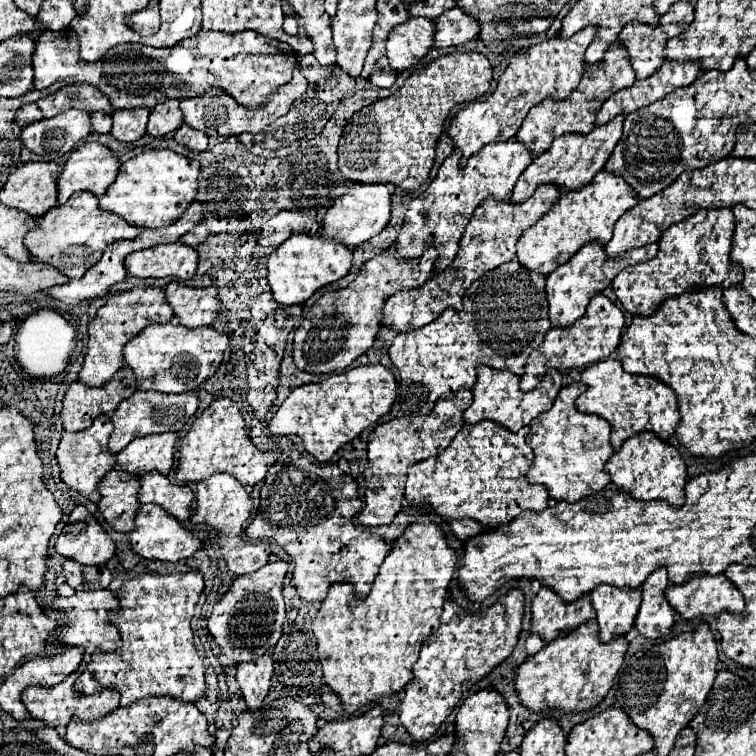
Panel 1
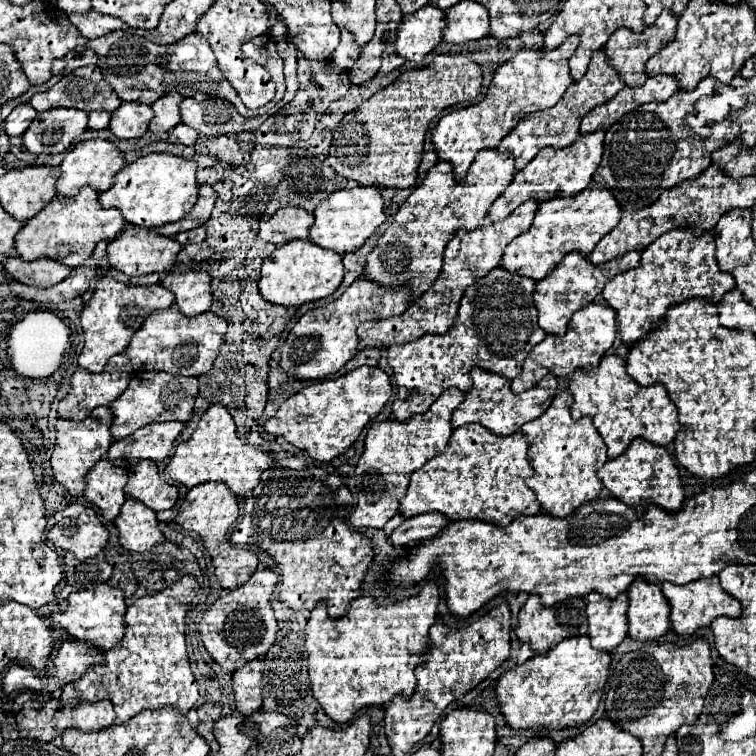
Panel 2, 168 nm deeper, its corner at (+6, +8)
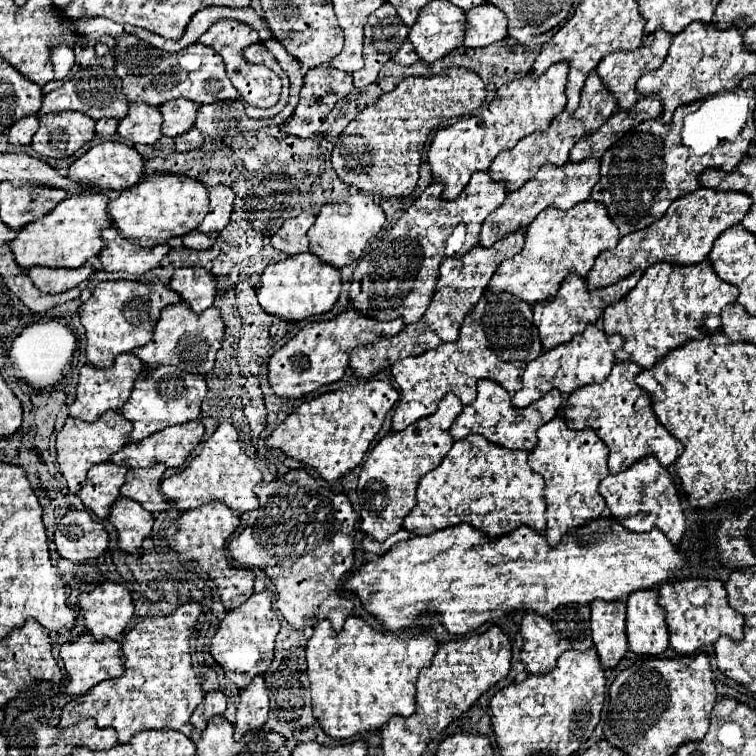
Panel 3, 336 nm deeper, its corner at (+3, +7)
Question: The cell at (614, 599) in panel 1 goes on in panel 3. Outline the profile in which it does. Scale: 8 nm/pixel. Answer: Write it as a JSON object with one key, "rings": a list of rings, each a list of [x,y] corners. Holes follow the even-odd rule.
{"rings":[[[621,601],[591,603],[591,637],[603,669],[613,669],[627,653],[625,605]]]}

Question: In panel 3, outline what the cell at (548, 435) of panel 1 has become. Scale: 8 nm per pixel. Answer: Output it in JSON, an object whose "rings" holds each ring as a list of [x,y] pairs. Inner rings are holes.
{"rings":[[[555,417],[537,431],[537,449],[529,453],[529,467],[545,479],[547,501],[547,543],[559,545],[561,537],[591,519],[599,519],[605,509],[605,499],[599,495],[599,483],[609,475],[607,447],[593,429],[573,431],[563,417]]]}

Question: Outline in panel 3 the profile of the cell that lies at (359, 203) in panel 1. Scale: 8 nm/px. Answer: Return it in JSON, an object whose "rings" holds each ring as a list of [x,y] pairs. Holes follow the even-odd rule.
{"rings":[[[355,193],[355,195],[345,197],[343,203],[323,205],[317,215],[315,225],[307,233],[311,253],[315,257],[319,257],[319,261],[323,261],[331,267],[343,269],[345,265],[349,265],[361,257],[365,243],[381,231],[383,223],[385,223],[385,213],[373,195]]]}

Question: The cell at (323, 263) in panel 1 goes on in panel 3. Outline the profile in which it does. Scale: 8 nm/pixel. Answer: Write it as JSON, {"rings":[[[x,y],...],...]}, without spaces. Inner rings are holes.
{"rings":[[[299,253],[295,257],[287,257],[285,261],[273,263],[265,269],[257,287],[257,301],[265,313],[293,323],[303,321],[307,317],[329,313],[337,303],[339,291],[341,275],[335,267],[323,265],[313,253]]]}

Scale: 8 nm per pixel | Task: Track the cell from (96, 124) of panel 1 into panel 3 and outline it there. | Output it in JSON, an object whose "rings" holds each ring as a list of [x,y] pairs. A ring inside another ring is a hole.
{"rings":[[[99,119],[97,121],[97,135],[111,137],[111,135],[115,135],[117,125],[119,125],[119,121],[115,121],[115,119]]]}

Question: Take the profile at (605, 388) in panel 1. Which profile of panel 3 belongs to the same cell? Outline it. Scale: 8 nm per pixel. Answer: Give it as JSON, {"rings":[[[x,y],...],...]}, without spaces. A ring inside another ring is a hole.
{"rings":[[[615,363],[605,383],[577,389],[569,395],[565,407],[565,421],[571,429],[593,429],[599,439],[609,447],[611,475],[629,469],[633,463],[647,455],[655,455],[663,467],[671,467],[681,453],[679,441],[675,441],[675,437],[671,437],[671,433],[667,433],[667,429],[659,425],[651,409],[651,399],[635,383],[635,377],[641,371],[643,369],[635,363]]]}

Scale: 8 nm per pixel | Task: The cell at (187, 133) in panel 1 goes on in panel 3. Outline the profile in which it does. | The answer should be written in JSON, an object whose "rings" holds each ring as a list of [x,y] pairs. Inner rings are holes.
{"rings":[[[189,129],[187,133],[175,137],[175,149],[181,151],[191,151],[191,149],[199,149],[203,145],[203,133],[199,133],[199,129]]]}

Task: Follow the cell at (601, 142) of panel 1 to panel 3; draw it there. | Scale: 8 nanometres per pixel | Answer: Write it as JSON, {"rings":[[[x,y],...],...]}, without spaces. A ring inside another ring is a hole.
{"rings":[[[589,157],[589,161],[581,161],[581,163],[567,163],[565,167],[545,165],[521,189],[517,189],[515,193],[509,193],[507,199],[503,201],[503,205],[495,213],[491,213],[491,217],[487,217],[487,221],[481,227],[479,245],[481,247],[493,247],[499,239],[513,233],[515,229],[529,227],[529,223],[547,207],[567,211],[567,209],[575,207],[577,203],[587,201],[591,197],[591,191],[593,191],[597,181],[599,181],[599,161],[593,157]]]}

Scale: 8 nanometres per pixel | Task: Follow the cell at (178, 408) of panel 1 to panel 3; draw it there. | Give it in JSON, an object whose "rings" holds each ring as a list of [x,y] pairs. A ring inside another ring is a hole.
{"rings":[[[159,365],[157,369],[143,369],[135,381],[129,401],[121,409],[123,417],[133,423],[131,439],[141,441],[165,427],[199,419],[205,395],[207,395],[207,385],[201,373],[185,373],[171,365]]]}

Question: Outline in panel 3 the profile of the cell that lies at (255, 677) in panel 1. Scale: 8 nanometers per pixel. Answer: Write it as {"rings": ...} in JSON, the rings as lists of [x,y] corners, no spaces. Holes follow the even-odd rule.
{"rings":[[[255,677],[247,689],[241,689],[241,701],[237,705],[237,721],[235,721],[235,741],[249,731],[261,729],[267,721],[269,713],[269,695],[265,689],[263,677]]]}

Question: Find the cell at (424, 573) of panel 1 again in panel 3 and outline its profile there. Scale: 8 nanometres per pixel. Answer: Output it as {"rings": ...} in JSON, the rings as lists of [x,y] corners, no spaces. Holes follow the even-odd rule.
{"rings":[[[349,617],[345,627],[331,637],[331,623],[321,621],[307,643],[307,673],[313,697],[313,717],[331,739],[349,739],[353,735],[381,729],[391,717],[411,717],[415,713],[415,681],[421,669],[431,665],[437,651],[435,633],[427,631],[413,639],[401,639],[389,631],[375,631],[361,617]]]}

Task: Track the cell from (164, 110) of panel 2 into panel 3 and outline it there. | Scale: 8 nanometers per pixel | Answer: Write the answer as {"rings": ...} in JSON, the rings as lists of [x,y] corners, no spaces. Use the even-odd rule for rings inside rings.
{"rings":[[[173,99],[163,103],[161,115],[163,115],[163,135],[167,137],[177,137],[181,133],[187,133],[193,125],[195,125],[195,113],[201,105],[195,101],[187,101],[187,99]]]}

